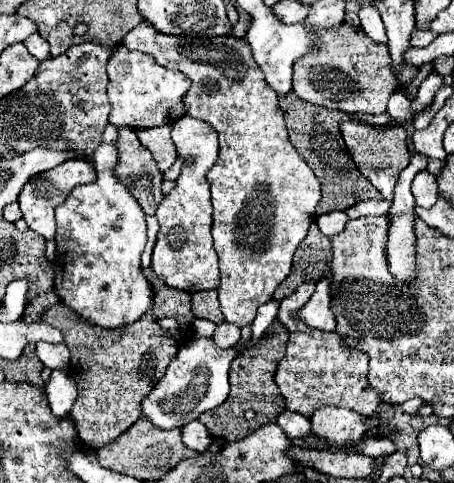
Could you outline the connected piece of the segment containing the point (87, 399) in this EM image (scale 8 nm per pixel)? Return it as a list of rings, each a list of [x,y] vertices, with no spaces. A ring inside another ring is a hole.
[[[142,269],[142,273],[152,285],[154,303],[132,325],[116,329],[96,327],[94,323],[88,323],[62,303],[52,305],[42,317],[44,323],[62,331],[64,343],[70,349],[68,373],[78,387],[78,397],[70,411],[70,417],[78,431],[78,439],[92,449],[100,449],[112,443],[118,435],[122,435],[130,425],[140,419],[142,399],[166,373],[180,345],[194,337],[192,323],[196,315],[192,311],[192,295],[188,291],[168,287],[160,277],[154,275],[152,269]],[[164,317],[174,317],[182,325],[176,331],[162,331],[158,321]]]

